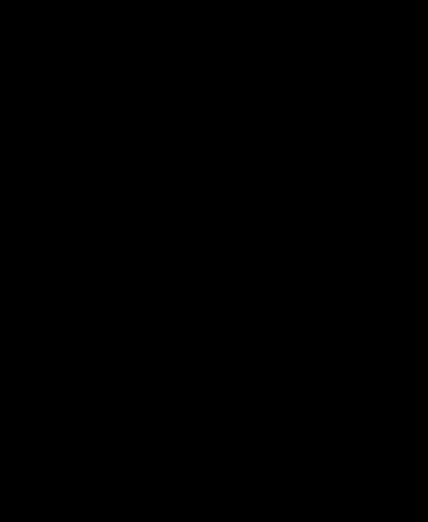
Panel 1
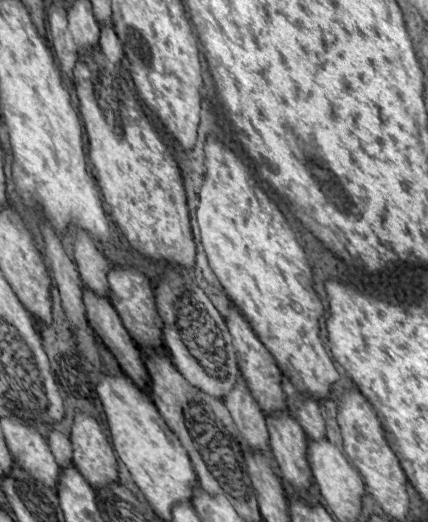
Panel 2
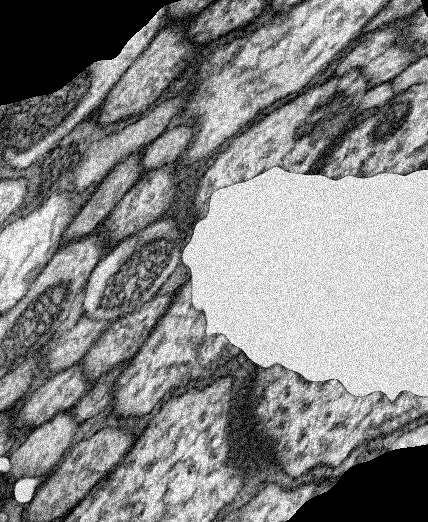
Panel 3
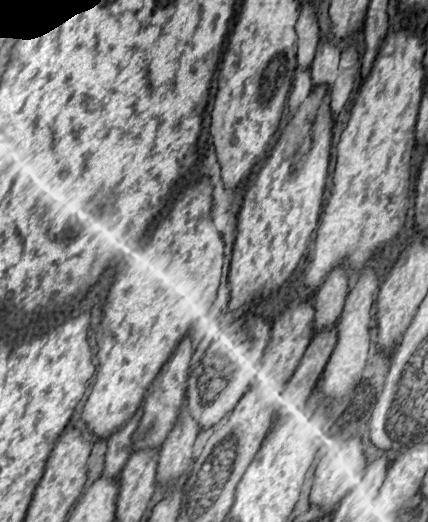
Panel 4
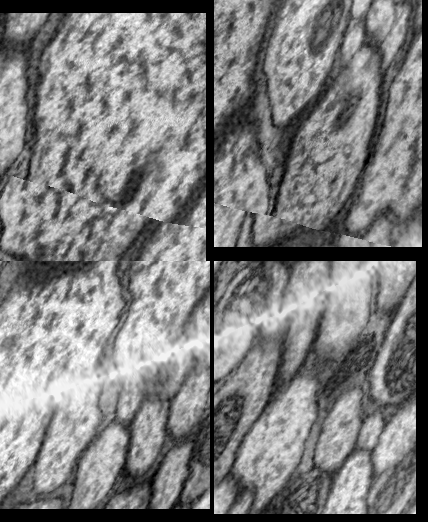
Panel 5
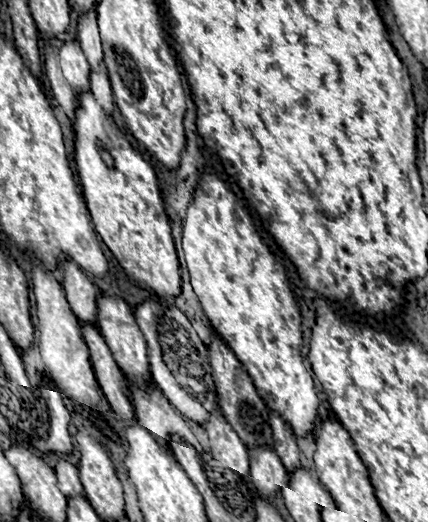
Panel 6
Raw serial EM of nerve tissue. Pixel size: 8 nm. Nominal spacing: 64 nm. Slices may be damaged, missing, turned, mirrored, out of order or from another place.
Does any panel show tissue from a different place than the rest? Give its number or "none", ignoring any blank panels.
none

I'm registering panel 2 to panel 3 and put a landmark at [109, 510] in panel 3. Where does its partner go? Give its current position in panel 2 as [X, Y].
[416, 440]

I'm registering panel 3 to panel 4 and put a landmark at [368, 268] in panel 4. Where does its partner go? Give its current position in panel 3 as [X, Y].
[175, 105]

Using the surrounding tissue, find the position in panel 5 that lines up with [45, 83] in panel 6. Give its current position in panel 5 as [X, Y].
[408, 44]

